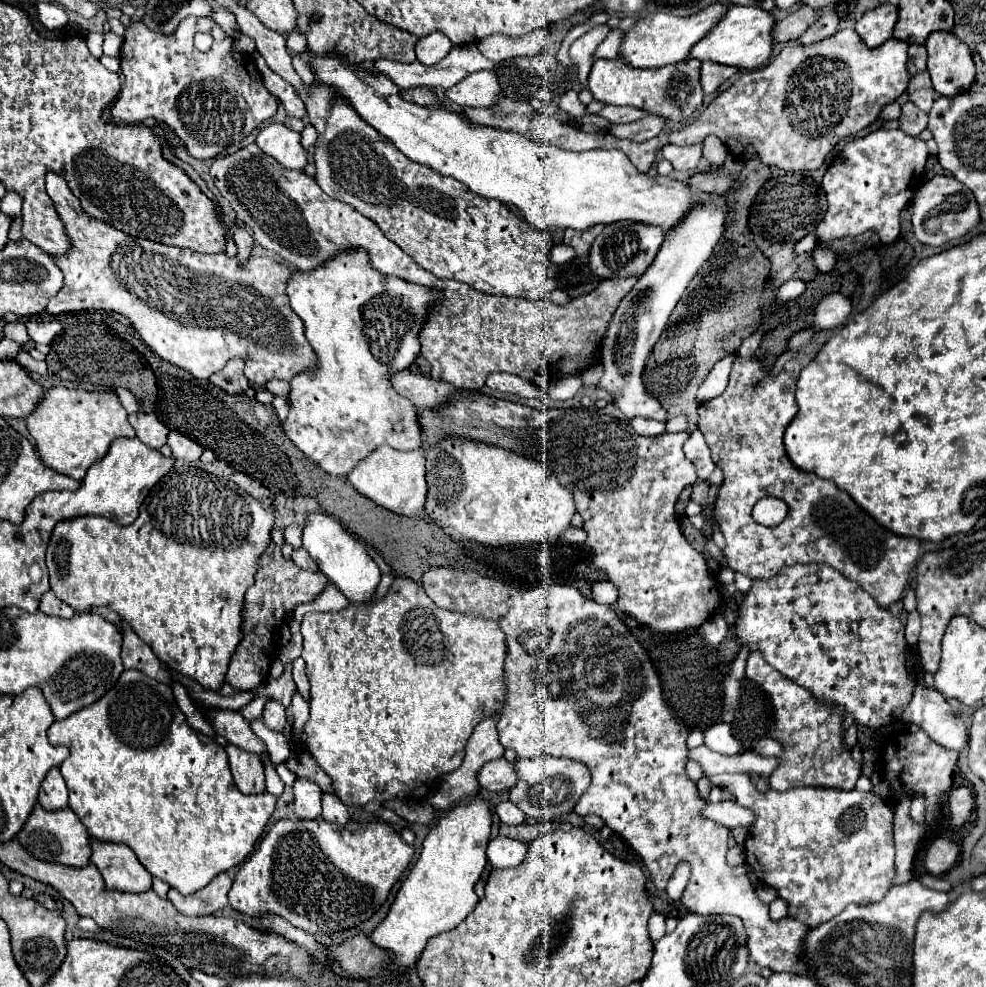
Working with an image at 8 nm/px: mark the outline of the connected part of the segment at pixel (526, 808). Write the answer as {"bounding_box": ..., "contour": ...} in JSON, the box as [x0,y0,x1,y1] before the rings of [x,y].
{"bounding_box":[510,759,590,819],"contour":[[[518,759],[518,783],[510,789],[510,801],[532,819],[554,819],[574,811],[576,801],[590,785],[590,769],[572,759]]]}

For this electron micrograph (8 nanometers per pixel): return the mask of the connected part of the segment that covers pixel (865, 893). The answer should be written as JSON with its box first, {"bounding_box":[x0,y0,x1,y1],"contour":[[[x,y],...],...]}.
{"bounding_box":[716,775,896,927],"contour":[[[720,775],[716,785],[732,789],[734,799],[750,807],[756,813],[756,823],[744,843],[746,863],[756,873],[758,881],[774,887],[778,895],[788,903],[790,917],[804,921],[808,927],[818,927],[824,921],[836,917],[846,905],[868,905],[882,901],[896,877],[894,865],[894,841],[892,841],[892,807],[876,793],[842,791],[830,787],[794,787],[788,791],[758,793],[748,775]]]}

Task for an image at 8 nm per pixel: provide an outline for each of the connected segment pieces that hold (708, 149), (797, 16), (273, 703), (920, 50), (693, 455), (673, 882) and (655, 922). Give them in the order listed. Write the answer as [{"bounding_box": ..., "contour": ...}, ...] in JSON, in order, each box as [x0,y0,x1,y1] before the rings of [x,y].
[{"bounding_box":[702,135,728,165],"contour":[[[708,135],[702,145],[704,145],[704,159],[706,159],[710,165],[722,165],[724,157],[728,155],[726,145],[724,145],[720,139],[716,139],[714,135]]]},{"bounding_box":[774,5,818,43],"contour":[[[802,5],[798,11],[790,13],[788,17],[784,17],[782,21],[776,23],[774,27],[774,39],[780,43],[786,41],[798,41],[798,37],[812,25],[816,23],[818,13],[816,9],[812,9],[810,5]]]},{"bounding_box":[262,699,286,731],"contour":[[[270,699],[264,705],[262,719],[264,719],[264,725],[268,725],[268,729],[272,729],[272,731],[284,731],[284,727],[286,727],[286,707],[280,701]]]},{"bounding_box":[908,45,926,75],"contour":[[[910,45],[908,47],[908,73],[916,75],[922,71],[926,71],[926,47]]]},{"bounding_box":[684,429,716,481],"contour":[[[698,429],[692,431],[690,439],[684,443],[684,453],[696,465],[698,477],[702,481],[708,481],[716,465],[714,465],[714,461],[710,457],[710,449],[708,449],[708,445],[706,445],[706,441],[704,441],[704,437],[702,437],[702,433]]]},{"bounding_box":[666,863,692,901],"contour":[[[680,863],[680,865],[674,869],[674,875],[670,877],[668,887],[666,887],[666,893],[668,893],[670,899],[678,901],[678,899],[682,897],[682,891],[686,889],[686,885],[688,885],[688,881],[690,881],[690,873],[692,873],[692,869],[690,869],[688,863]]]},{"bounding_box":[648,913,664,941],"contour":[[[654,913],[652,917],[650,917],[650,921],[648,921],[648,931],[650,931],[650,937],[652,937],[652,941],[658,941],[662,935],[664,935],[664,915],[660,915],[660,913]]]}]

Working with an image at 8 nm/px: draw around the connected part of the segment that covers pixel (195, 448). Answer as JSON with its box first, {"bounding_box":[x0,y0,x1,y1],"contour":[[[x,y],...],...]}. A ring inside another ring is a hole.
{"bounding_box":[168,431,204,461],"contour":[[[176,431],[168,433],[168,445],[172,447],[172,453],[176,459],[186,459],[186,461],[200,461],[202,451],[204,451],[196,441],[192,441]]]}

